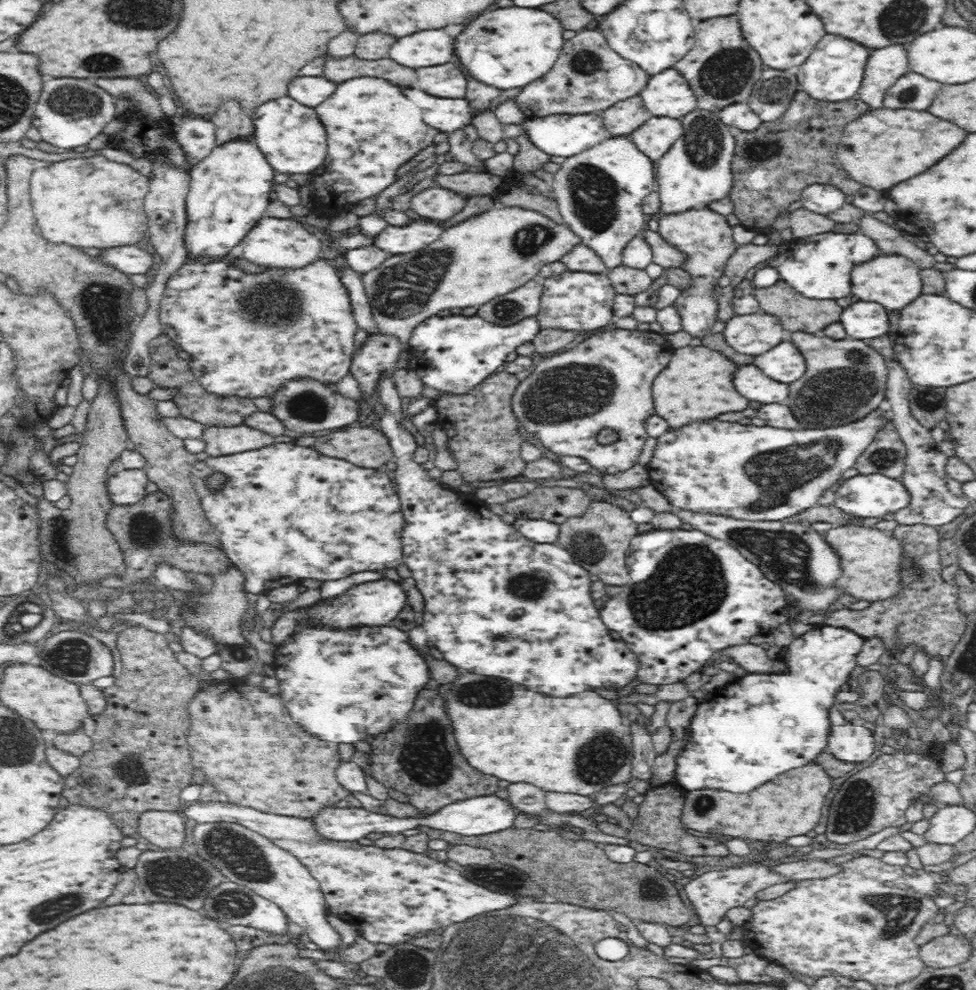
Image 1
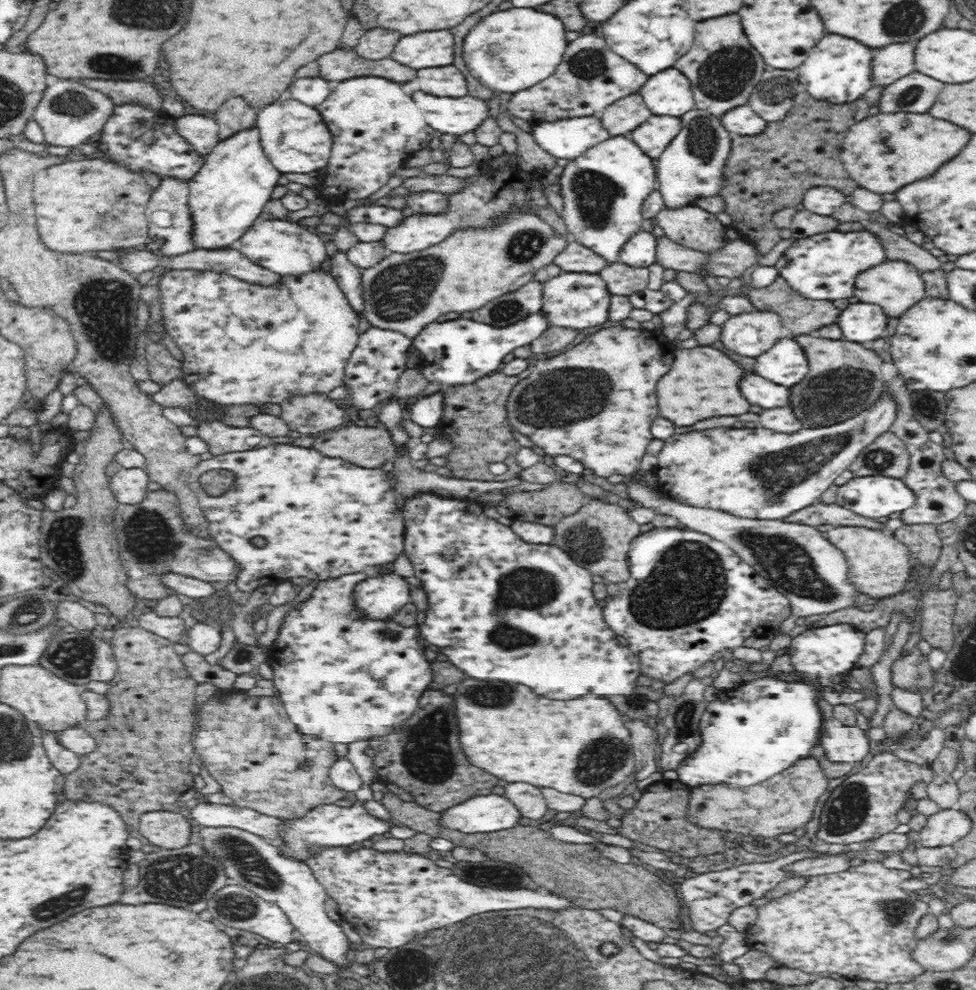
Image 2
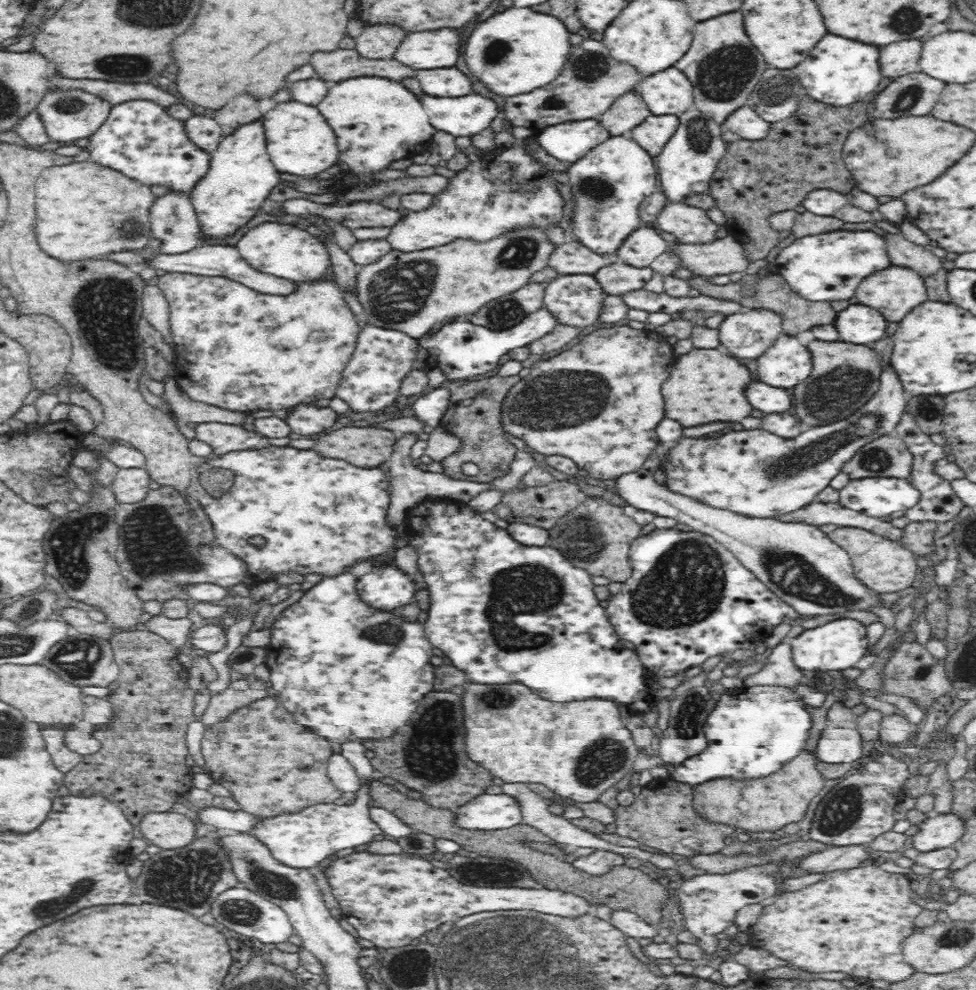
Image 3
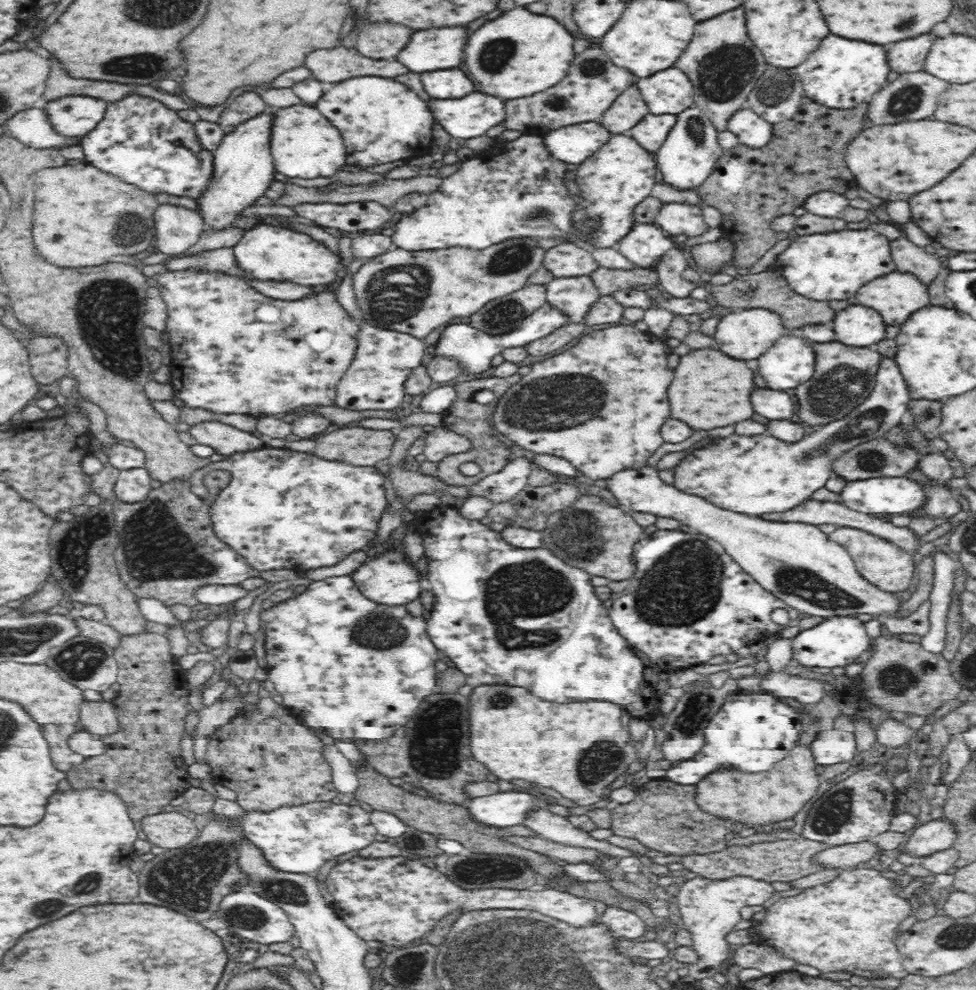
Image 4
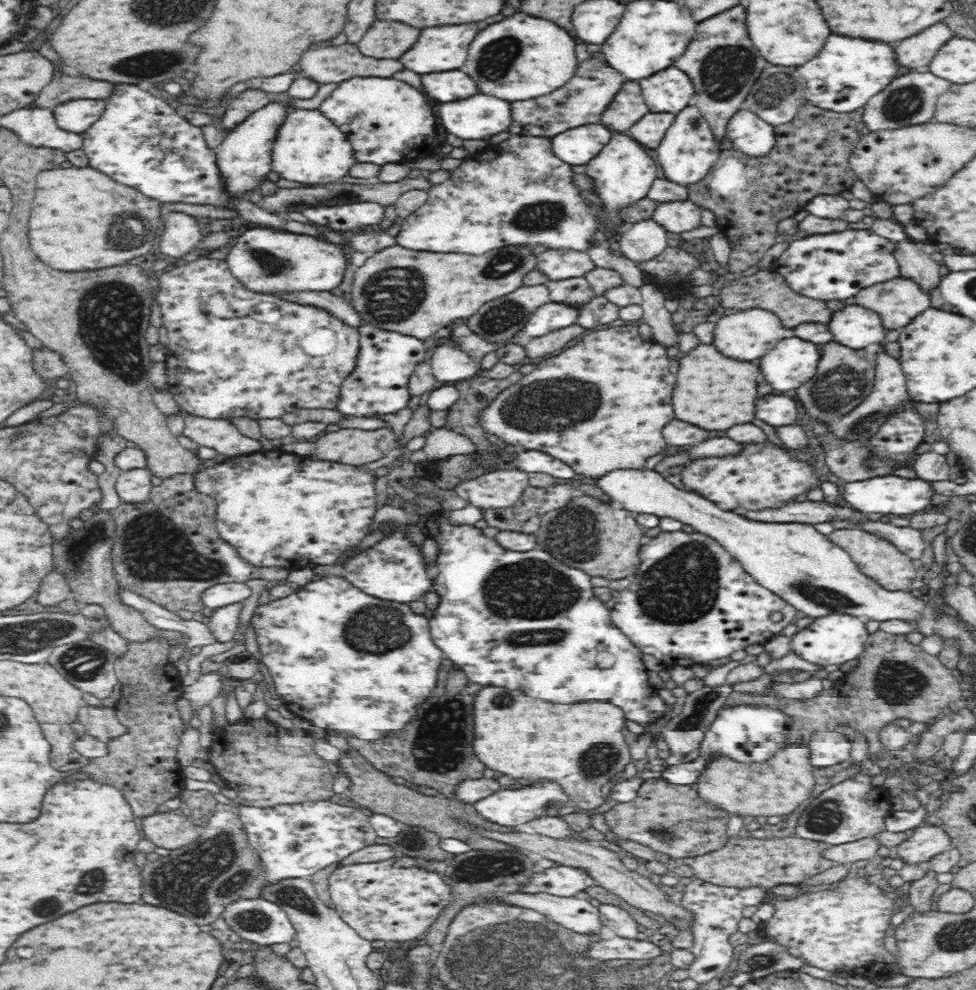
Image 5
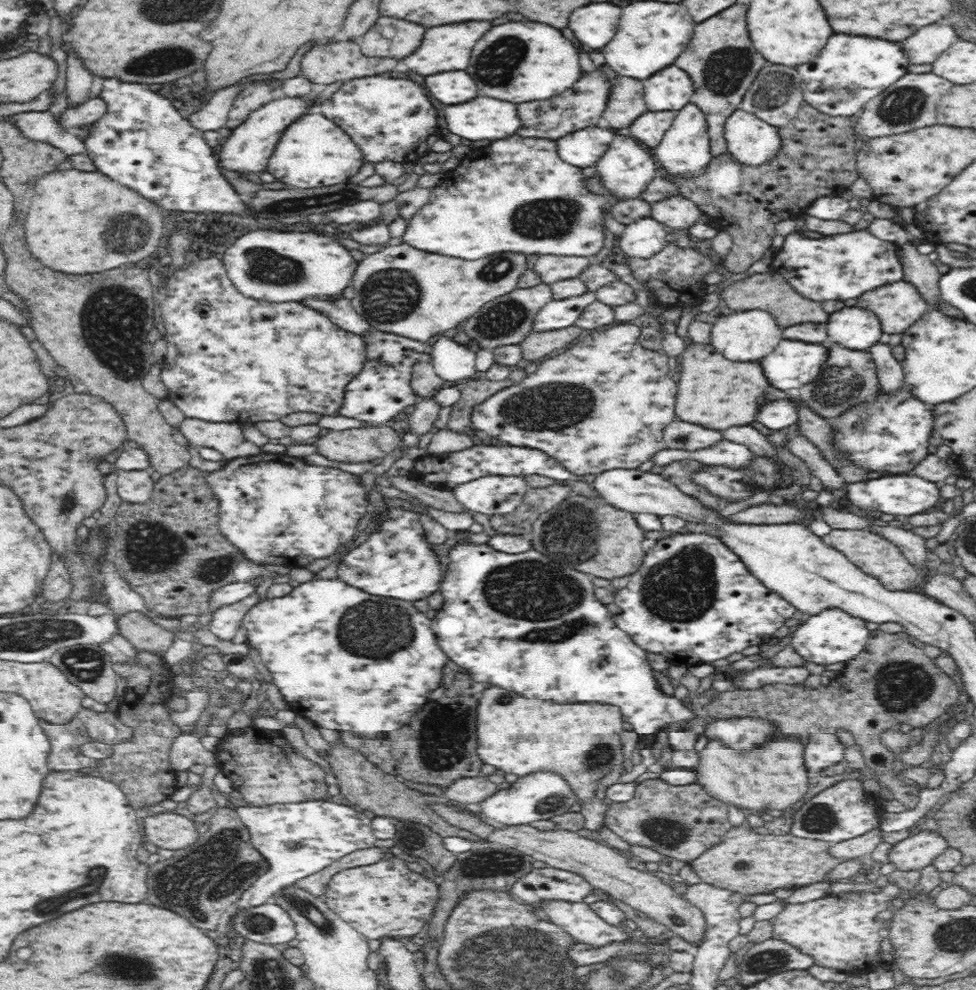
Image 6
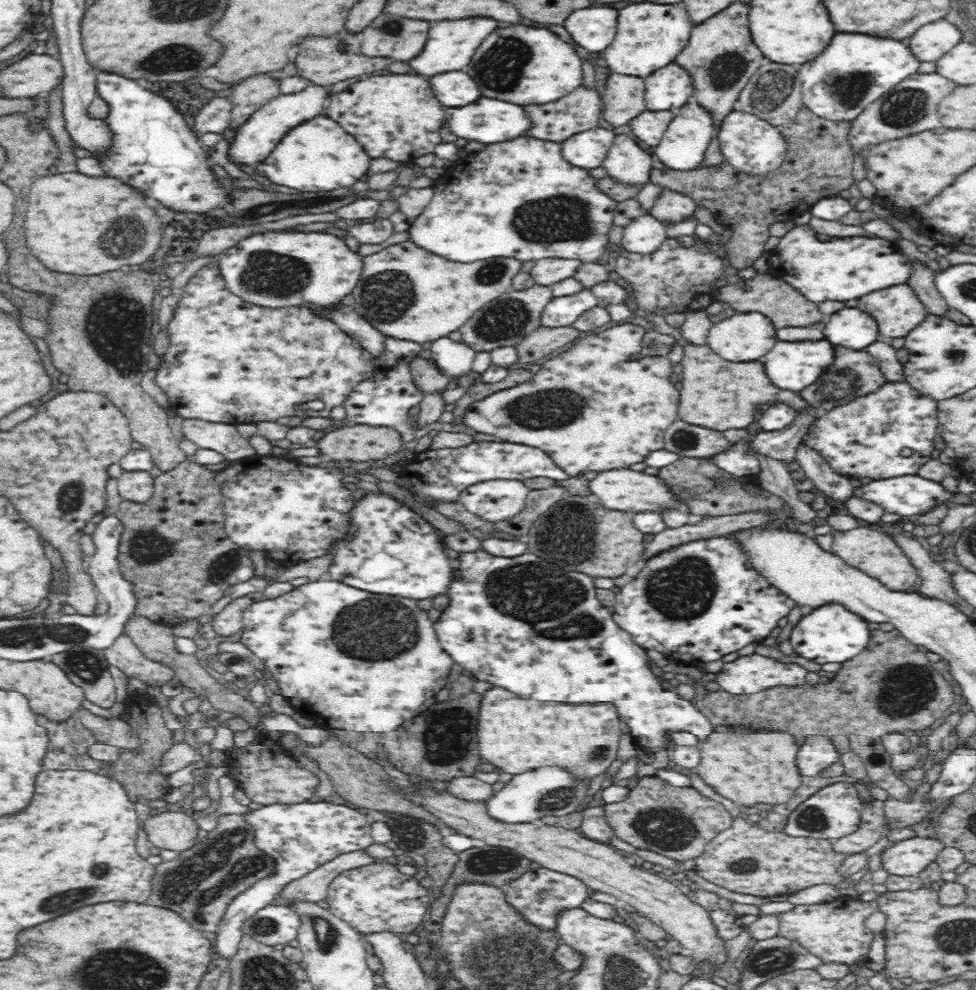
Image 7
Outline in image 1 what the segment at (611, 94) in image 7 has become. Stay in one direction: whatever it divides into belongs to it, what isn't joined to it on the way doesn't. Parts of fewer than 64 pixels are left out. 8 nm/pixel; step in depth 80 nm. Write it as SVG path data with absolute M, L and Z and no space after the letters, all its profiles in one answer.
M640 96L621 100L601 112L603 123L612 136L624 136L632 130L640 128L647 120L652 118L650 111L644 108Z

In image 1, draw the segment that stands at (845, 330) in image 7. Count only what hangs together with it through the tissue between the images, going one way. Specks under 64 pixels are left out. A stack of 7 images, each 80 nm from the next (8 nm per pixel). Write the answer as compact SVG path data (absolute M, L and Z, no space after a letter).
M854 302L844 308L840 322L844 324L848 336L860 340L878 338L890 331L889 311L876 302Z

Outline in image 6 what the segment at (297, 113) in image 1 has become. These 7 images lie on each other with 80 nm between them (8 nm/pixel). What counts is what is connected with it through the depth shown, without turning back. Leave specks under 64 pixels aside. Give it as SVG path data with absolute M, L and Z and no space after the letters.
M314 112L287 126L269 158L267 171L296 188L320 188L348 182L362 164L362 153L351 136L321 112Z

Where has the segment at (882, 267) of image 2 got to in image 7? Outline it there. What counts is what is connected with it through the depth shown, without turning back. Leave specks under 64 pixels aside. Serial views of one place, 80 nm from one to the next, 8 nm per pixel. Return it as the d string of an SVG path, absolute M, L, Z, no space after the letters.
M908 283L870 292L858 300L858 308L872 314L880 326L880 334L890 338L906 336L928 313Z

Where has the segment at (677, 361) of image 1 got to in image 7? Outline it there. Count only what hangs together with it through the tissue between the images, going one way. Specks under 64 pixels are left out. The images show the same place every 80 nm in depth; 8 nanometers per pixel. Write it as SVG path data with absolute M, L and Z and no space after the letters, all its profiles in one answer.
M686 342L682 356L682 390L680 390L680 418L688 424L712 428L712 430L730 430L730 428L748 428L754 406L768 402L786 402L798 414L810 410L807 401L796 396L794 392L786 392L776 388L768 376L764 374L764 364L748 362L748 364L730 364L728 360L720 360L716 352L712 352L706 344L694 346Z

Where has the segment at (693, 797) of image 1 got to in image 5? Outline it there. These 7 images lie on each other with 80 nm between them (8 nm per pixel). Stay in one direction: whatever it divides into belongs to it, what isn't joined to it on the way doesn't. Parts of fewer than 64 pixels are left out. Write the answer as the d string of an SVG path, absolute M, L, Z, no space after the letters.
M784 744L765 763L740 763L726 755L712 756L697 778L700 799L736 816L770 817L789 815L810 798L816 775L804 744Z

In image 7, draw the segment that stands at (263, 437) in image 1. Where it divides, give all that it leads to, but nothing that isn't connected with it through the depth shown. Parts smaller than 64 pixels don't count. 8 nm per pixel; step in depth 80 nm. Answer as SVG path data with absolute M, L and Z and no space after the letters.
M185 419L182 433L198 448L208 448L222 454L226 460L234 462L257 455L249 439L241 436L236 425Z

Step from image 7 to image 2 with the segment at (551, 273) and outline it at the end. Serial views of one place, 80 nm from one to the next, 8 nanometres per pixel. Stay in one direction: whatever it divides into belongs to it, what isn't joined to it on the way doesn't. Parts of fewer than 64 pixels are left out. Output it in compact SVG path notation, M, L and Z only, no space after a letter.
M572 240L570 244L556 255L554 260L563 272L586 272L588 274L599 274L609 264L603 256Z

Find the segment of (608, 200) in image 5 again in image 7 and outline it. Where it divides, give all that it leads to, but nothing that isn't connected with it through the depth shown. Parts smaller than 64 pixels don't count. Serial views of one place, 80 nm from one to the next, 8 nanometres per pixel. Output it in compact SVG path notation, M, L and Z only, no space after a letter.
M626 134L616 135L603 164L610 179L642 188L650 182L649 176L653 169L655 158L642 150L638 143Z

